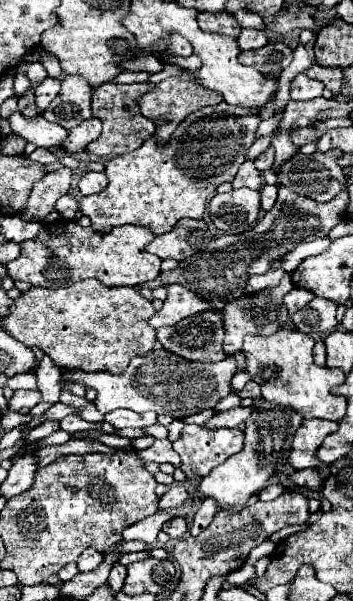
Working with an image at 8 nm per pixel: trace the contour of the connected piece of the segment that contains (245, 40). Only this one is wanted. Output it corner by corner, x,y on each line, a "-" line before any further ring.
241,29
237,43
241,49
259,49
269,43
269,37
267,37
267,31
263,29

